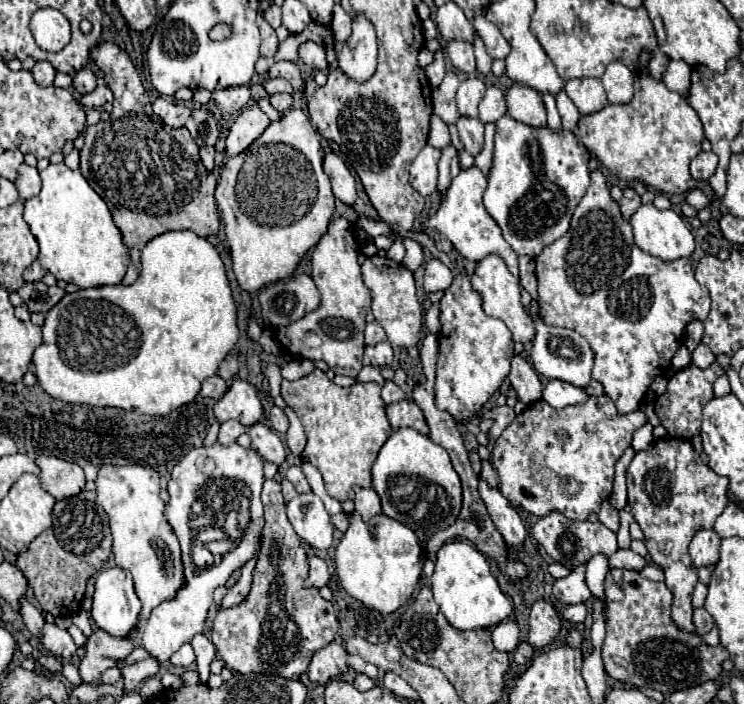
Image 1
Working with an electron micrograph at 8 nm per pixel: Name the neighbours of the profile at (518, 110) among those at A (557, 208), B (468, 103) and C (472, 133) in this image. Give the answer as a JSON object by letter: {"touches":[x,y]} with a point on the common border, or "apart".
{"A":{"touches":[524,123]},"B":"apart","C":"apart"}

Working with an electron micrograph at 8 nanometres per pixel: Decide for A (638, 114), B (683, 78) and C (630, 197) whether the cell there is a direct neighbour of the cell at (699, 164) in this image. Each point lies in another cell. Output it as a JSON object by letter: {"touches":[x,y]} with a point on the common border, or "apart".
{"A":{"touches":[689,169]},"B":"apart","C":"apart"}

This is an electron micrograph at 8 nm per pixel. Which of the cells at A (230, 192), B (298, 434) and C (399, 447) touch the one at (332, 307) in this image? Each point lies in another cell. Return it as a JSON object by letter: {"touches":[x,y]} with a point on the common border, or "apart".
{"A":{"touches":[324,233]},"B":"apart","C":"apart"}

